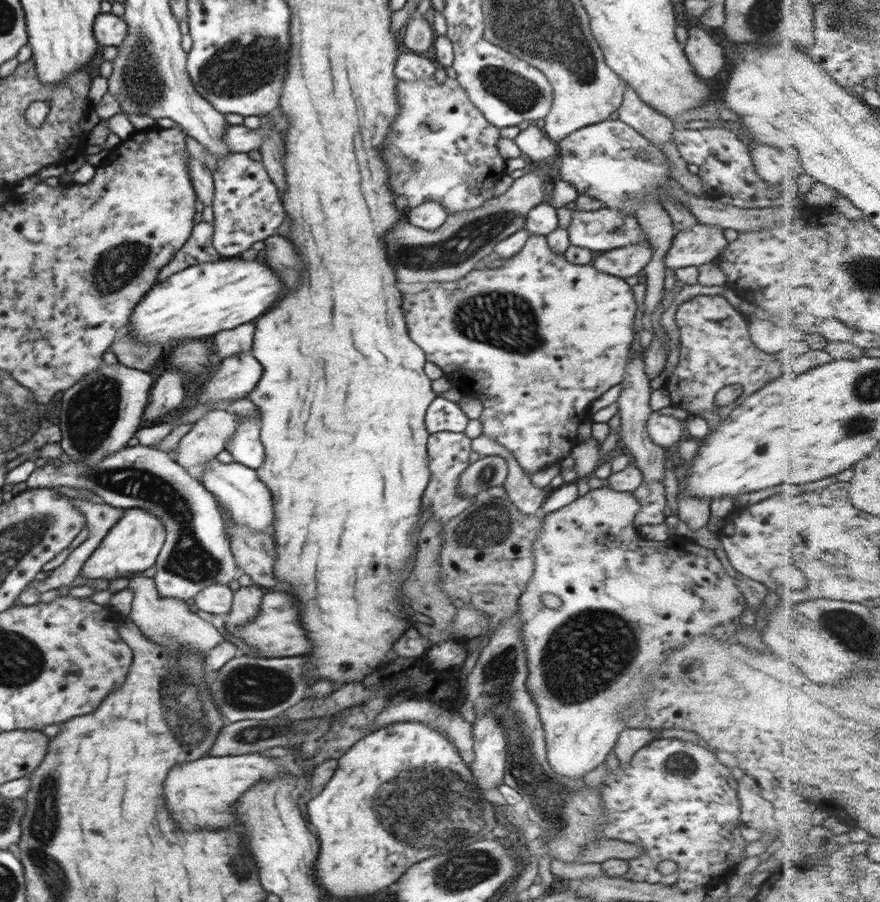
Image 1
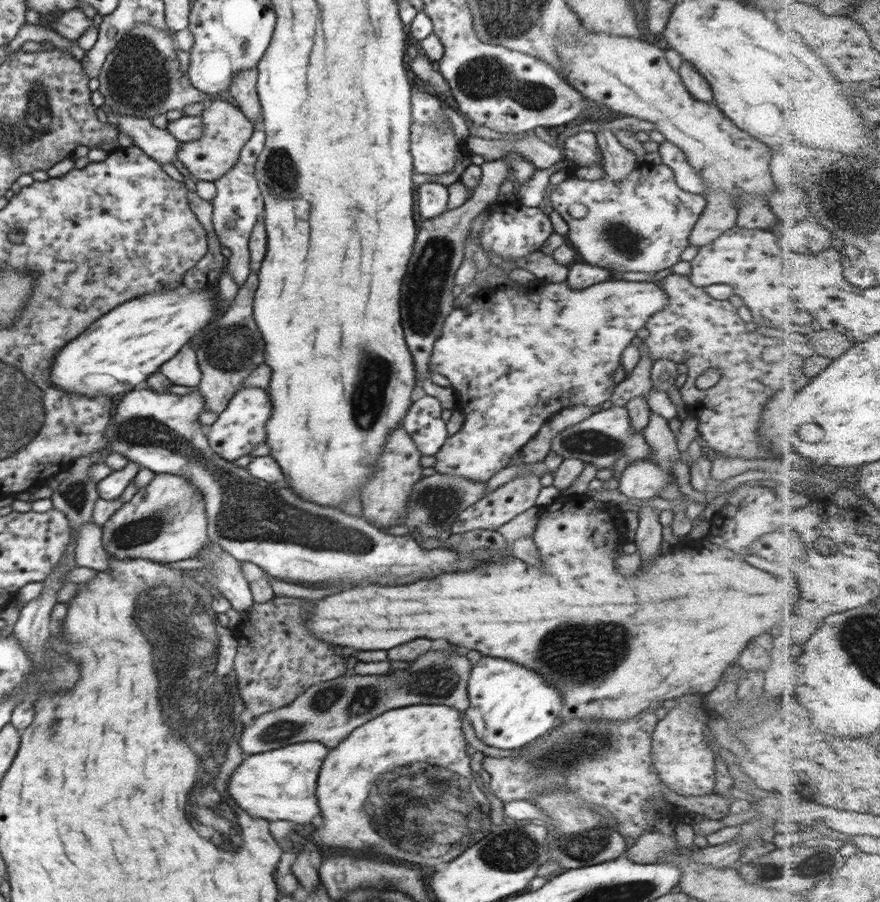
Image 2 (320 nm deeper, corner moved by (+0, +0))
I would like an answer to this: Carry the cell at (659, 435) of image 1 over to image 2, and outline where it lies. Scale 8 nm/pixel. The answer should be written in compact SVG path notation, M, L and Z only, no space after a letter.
M606 405L601 407L600 410L595 410L590 417L582 420L581 422L568 426L563 431L552 439L550 442L550 450L556 452L558 456L562 458L578 458L583 460L585 463L592 463L597 466L597 470L603 468L610 468L614 466L615 460L618 460L618 457L628 457L629 464L634 461L647 460L646 455L648 450L652 449L651 446L648 446L648 443L644 440L643 433L637 432L631 428L630 419L628 416L627 408L624 406L609 406Z

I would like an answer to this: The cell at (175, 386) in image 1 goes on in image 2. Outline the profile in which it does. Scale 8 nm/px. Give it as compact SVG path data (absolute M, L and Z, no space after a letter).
M189 342L182 346L169 361L164 362L159 371L178 386L197 387L202 378L196 352Z

